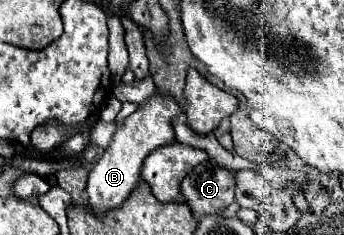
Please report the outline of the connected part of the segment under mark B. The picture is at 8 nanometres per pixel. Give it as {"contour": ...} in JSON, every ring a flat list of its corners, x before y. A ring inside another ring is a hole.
{"contour":[[155,94,145,104,141,104,139,110,133,116,129,116,123,124,117,124,117,132,115,132,111,144,105,148,103,156,89,170,87,206,93,216,97,216,97,218,105,216,107,212,119,208,131,196,131,192,139,184,141,166,143,166,145,156,149,156,149,152,153,152,155,148,175,142,171,120,179,112,181,112,181,108,177,102,173,102,171,96]]}

